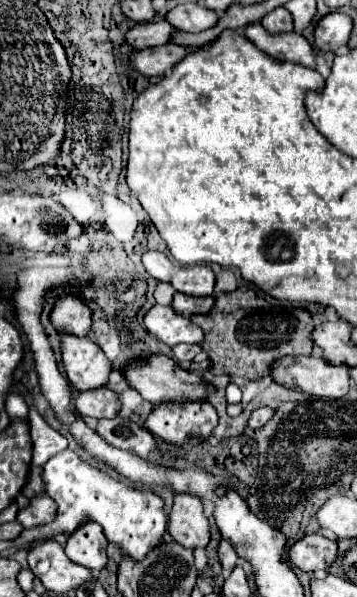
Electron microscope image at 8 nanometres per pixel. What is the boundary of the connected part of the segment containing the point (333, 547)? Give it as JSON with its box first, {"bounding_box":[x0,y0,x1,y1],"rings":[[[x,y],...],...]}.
{"bounding_box":[289,533,339,573],"rings":[[[319,533],[305,535],[305,539],[299,539],[289,551],[289,563],[305,573],[327,569],[333,565],[337,557],[339,557],[337,541],[327,539]]]}

